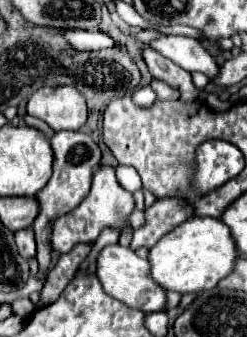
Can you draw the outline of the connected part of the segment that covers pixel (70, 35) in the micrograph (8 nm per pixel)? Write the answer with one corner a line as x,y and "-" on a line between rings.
61,30
63,36
77,48
77,50
101,50
101,48
111,48
115,46
115,40
103,32
71,32
71,30

